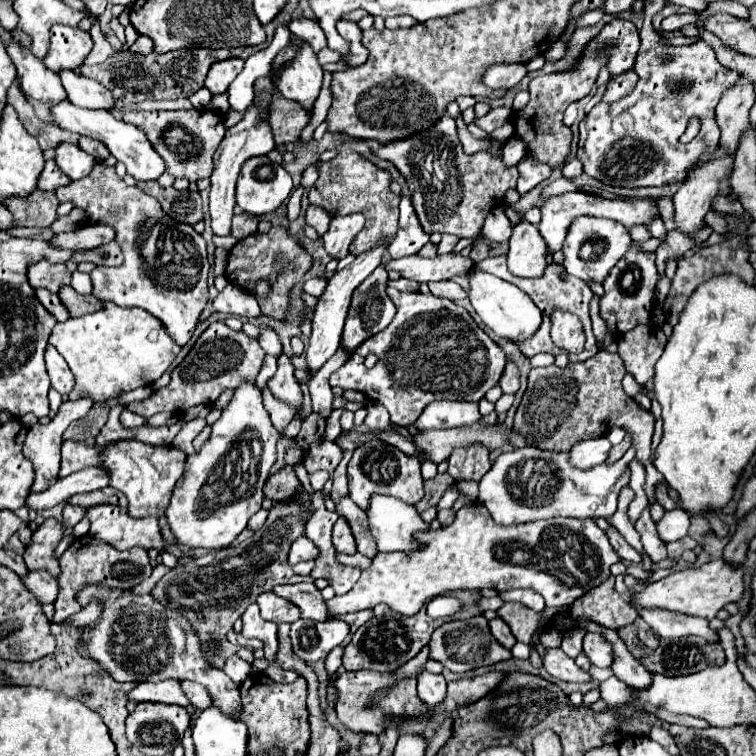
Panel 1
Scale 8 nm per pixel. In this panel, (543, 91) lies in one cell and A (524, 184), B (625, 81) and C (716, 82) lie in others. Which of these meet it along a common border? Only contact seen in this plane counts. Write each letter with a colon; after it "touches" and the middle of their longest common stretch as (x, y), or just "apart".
A: touches (540, 161)
B: touches (622, 73)
C: touches (638, 50)

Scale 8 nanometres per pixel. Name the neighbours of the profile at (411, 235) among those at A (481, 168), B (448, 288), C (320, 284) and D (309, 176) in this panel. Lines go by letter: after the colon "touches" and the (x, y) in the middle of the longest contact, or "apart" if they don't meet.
A: touches (417, 216)
B: apart
C: apart
D: apart

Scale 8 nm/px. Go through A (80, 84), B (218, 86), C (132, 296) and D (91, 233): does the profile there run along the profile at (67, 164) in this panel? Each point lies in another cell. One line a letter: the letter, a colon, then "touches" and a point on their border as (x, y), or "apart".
A: apart
B: apart
C: touches (88, 174)
D: apart

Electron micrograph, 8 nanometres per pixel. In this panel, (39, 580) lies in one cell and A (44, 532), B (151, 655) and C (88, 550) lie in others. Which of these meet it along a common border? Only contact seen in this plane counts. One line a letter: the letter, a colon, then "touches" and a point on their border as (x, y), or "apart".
A: touches (43, 568)
B: apart
C: touches (57, 589)

